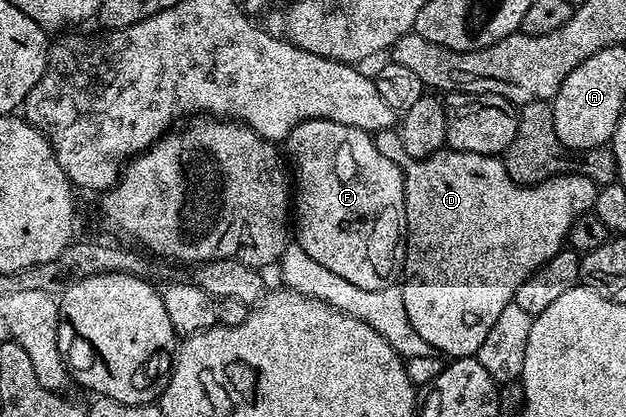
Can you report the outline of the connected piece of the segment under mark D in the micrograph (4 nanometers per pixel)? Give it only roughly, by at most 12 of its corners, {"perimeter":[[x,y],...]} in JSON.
{"perimeter":[[443,151],[406,175],[404,311],[473,357],[599,186]]}

